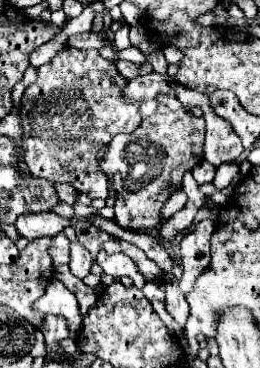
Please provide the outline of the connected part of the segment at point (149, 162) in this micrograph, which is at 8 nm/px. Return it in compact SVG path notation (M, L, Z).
M159 112L145 118L139 130L119 134L111 140L109 152L101 162L101 168L115 188L115 222L123 230L153 230L159 226L163 222L163 204L173 192L181 190L183 174L193 170L203 158L205 120L195 118L191 112L183 112L181 118L173 116L173 124L169 120L169 116Z

